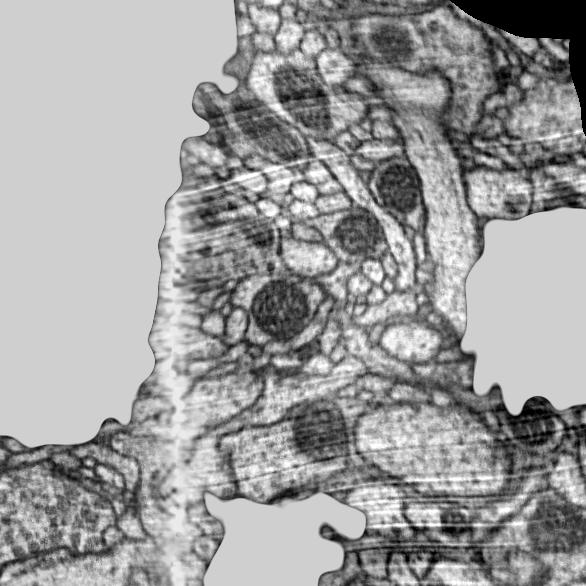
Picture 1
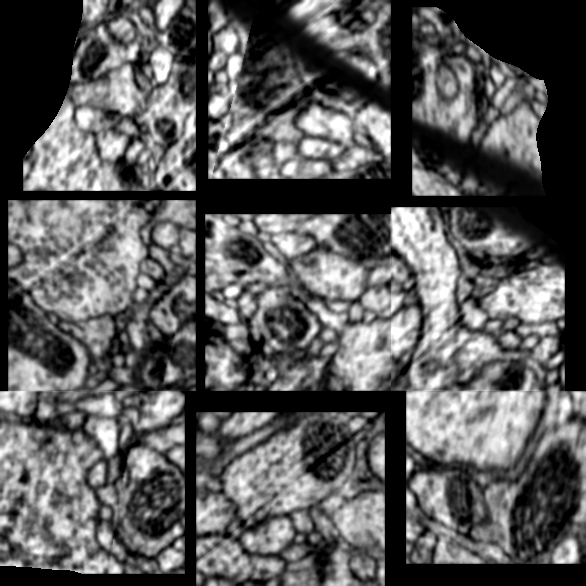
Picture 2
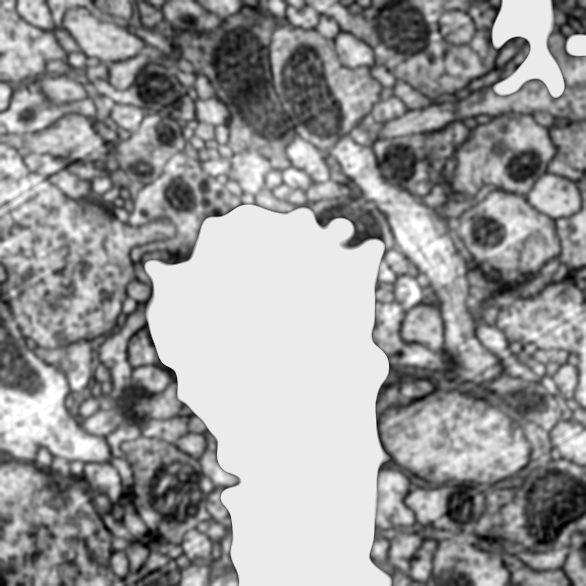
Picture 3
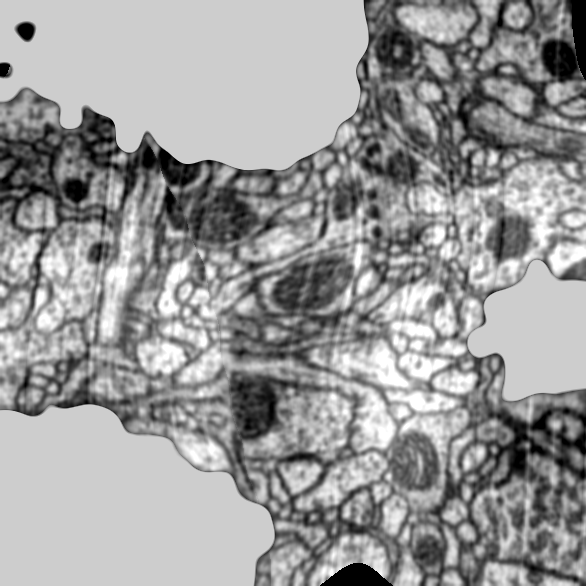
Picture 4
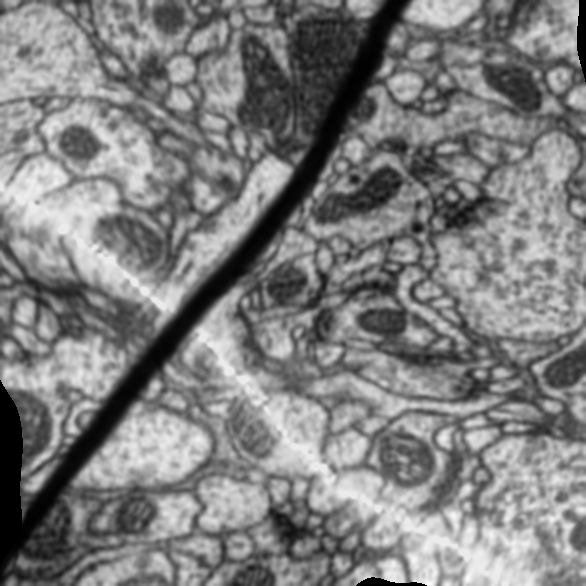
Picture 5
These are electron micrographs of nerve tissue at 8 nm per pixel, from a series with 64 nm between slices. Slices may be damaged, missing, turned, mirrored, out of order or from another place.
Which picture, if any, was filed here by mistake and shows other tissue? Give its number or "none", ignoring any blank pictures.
none

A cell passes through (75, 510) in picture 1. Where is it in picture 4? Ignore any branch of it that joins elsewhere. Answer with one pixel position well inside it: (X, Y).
(544, 518)

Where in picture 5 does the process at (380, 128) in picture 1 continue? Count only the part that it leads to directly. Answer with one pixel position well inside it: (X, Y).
(180, 100)

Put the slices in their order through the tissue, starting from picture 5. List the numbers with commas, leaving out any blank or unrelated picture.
5, 2, 3, 4, 1

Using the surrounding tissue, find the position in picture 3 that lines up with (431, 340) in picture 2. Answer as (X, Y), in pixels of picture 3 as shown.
(454, 342)

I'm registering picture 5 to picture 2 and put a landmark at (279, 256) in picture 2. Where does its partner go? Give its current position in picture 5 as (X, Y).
(299, 221)

